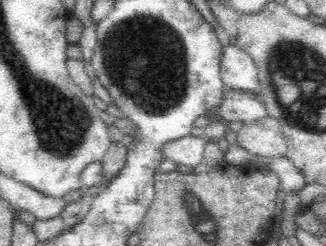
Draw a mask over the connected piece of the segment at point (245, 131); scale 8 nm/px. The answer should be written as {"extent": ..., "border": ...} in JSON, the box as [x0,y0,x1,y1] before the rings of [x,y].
{"extent":[236,115,288,158],"border":[[[269,115],[243,125],[237,132],[236,143],[259,158],[283,157],[288,150],[280,122]]]}

